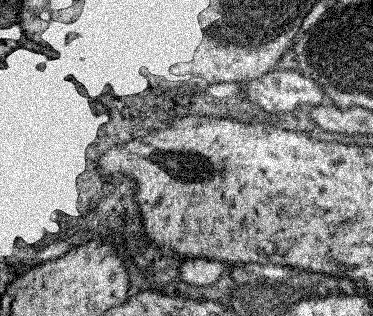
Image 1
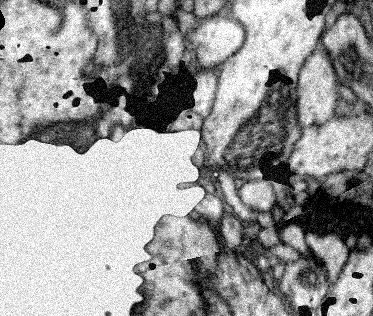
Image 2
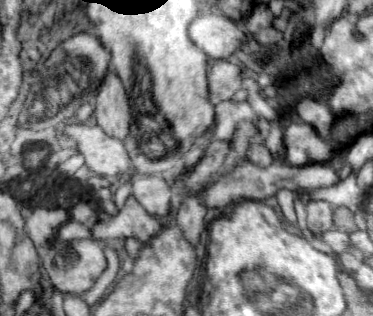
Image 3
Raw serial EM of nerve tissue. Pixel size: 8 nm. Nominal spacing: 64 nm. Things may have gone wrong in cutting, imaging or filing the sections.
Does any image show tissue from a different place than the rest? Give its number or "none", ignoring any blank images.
1

